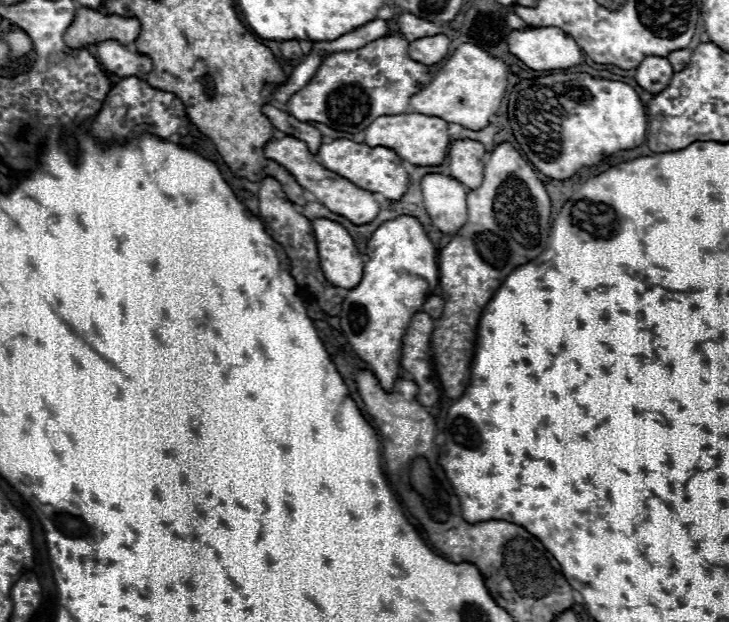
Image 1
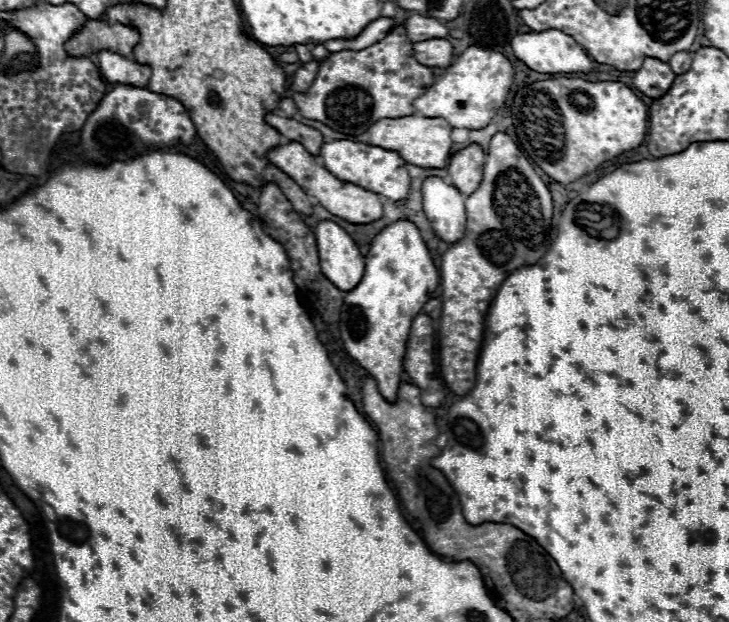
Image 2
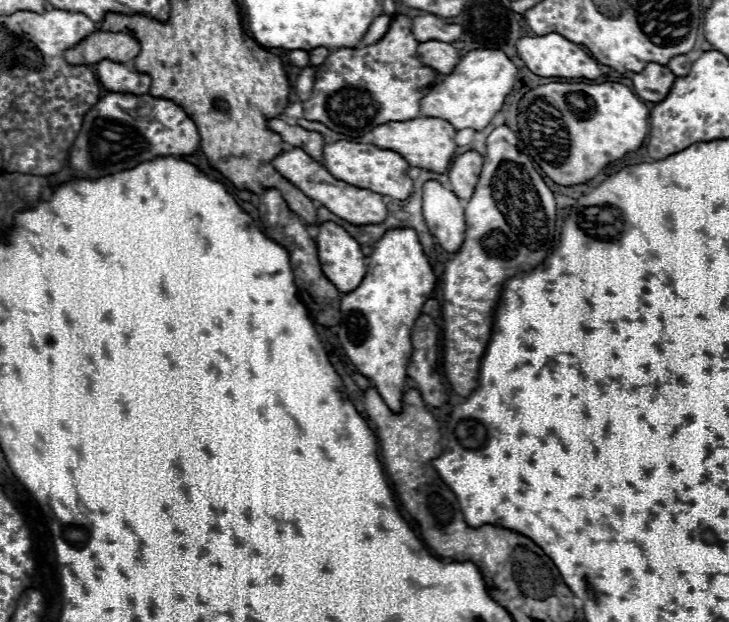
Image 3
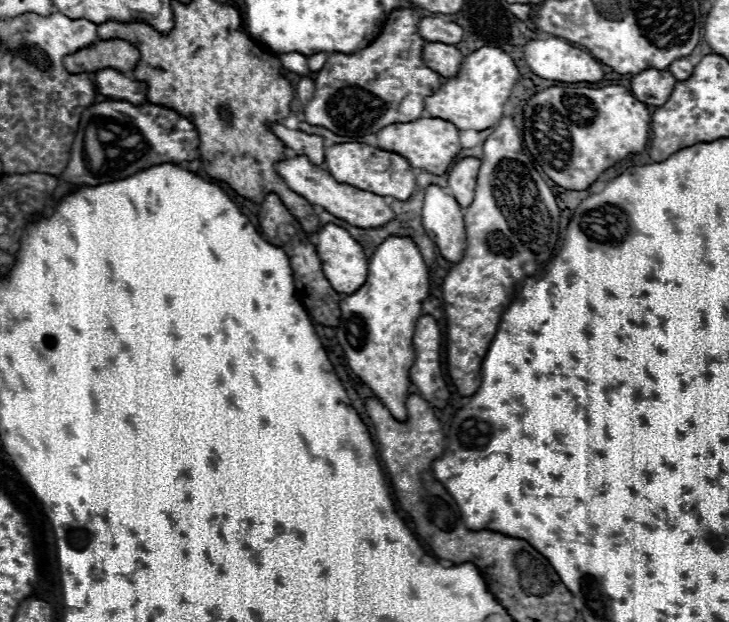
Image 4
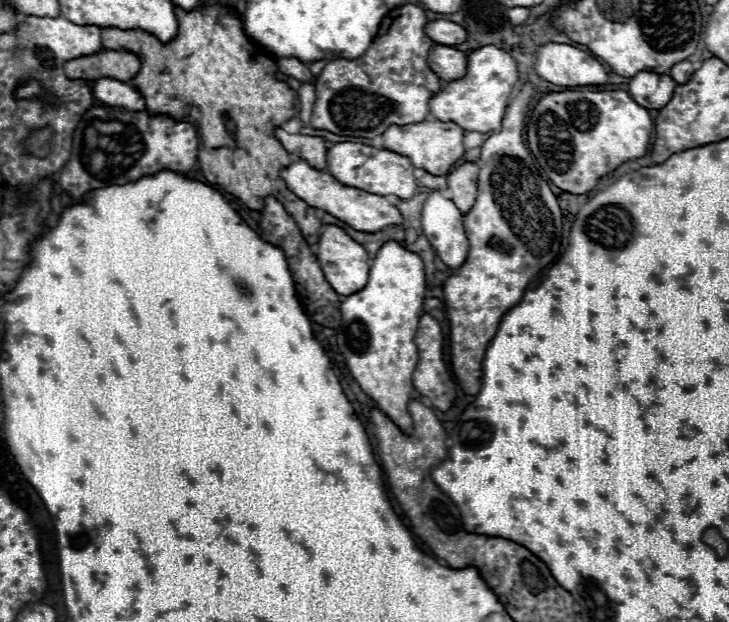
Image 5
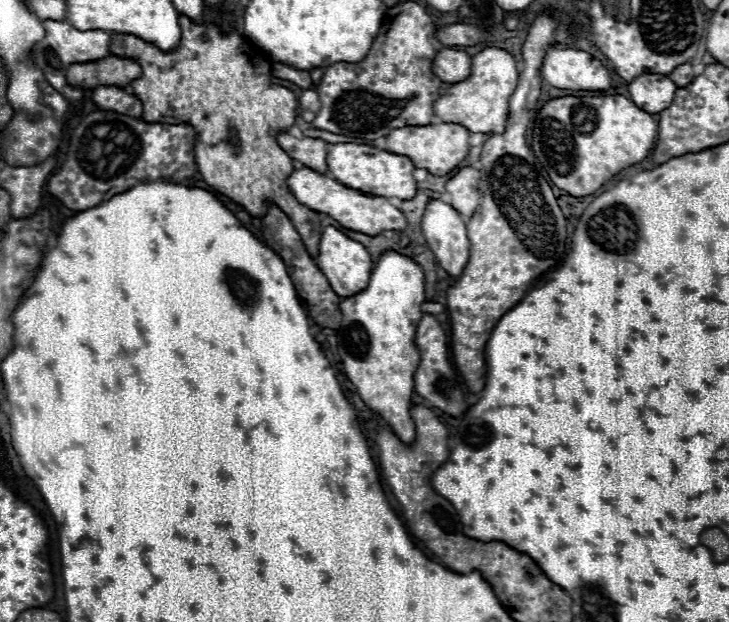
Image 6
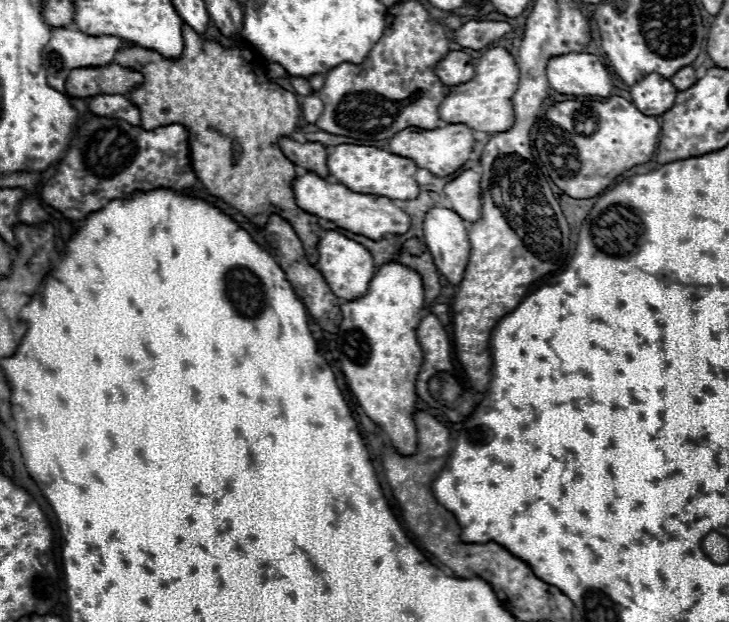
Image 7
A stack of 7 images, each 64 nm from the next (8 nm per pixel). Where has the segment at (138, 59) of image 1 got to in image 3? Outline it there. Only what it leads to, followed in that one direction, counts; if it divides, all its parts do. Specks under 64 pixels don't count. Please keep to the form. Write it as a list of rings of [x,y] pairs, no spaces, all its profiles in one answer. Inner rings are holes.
[[[102,60],[94,66],[96,76],[100,84],[110,90],[110,92],[132,92],[132,94],[148,94],[150,90],[150,76],[140,74],[134,68],[112,62],[112,60]]]

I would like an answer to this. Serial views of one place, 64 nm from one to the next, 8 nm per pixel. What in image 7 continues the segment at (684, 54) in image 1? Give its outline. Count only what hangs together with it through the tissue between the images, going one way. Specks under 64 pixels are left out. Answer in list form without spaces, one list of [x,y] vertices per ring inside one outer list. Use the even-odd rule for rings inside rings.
[[[692,66],[680,68],[680,70],[670,78],[670,82],[676,86],[676,90],[688,90],[696,80],[698,80],[698,78],[696,78],[696,72],[694,72]]]

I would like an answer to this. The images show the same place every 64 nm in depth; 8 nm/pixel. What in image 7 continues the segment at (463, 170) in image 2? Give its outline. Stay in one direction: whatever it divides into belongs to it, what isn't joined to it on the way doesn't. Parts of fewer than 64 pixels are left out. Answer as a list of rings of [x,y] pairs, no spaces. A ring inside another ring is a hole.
[[[464,170],[458,178],[444,186],[444,194],[450,200],[452,210],[466,222],[480,218],[480,174]]]

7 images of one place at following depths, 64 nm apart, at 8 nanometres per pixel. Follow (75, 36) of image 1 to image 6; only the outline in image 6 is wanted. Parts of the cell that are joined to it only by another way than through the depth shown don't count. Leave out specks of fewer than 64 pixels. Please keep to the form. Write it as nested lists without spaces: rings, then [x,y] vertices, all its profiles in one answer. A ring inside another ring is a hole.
[[[110,54],[94,62],[76,62],[74,66],[68,66],[66,82],[72,86],[82,86],[84,90],[92,90],[100,84],[126,88],[140,74],[142,68],[138,62]]]

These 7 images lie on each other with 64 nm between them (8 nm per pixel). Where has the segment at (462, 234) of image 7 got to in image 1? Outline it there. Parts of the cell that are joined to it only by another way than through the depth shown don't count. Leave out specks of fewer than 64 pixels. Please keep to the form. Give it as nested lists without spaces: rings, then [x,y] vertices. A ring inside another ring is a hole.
[[[426,174],[420,180],[426,212],[432,224],[444,232],[454,234],[466,222],[466,188],[452,176]]]

